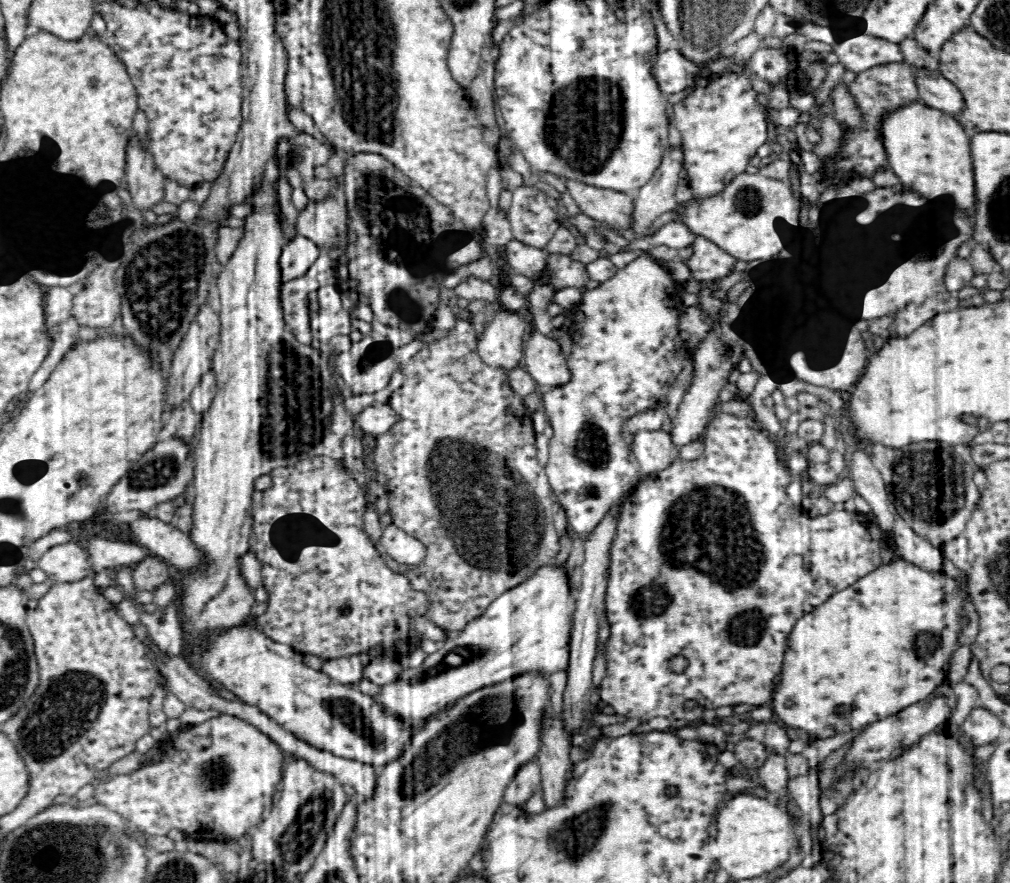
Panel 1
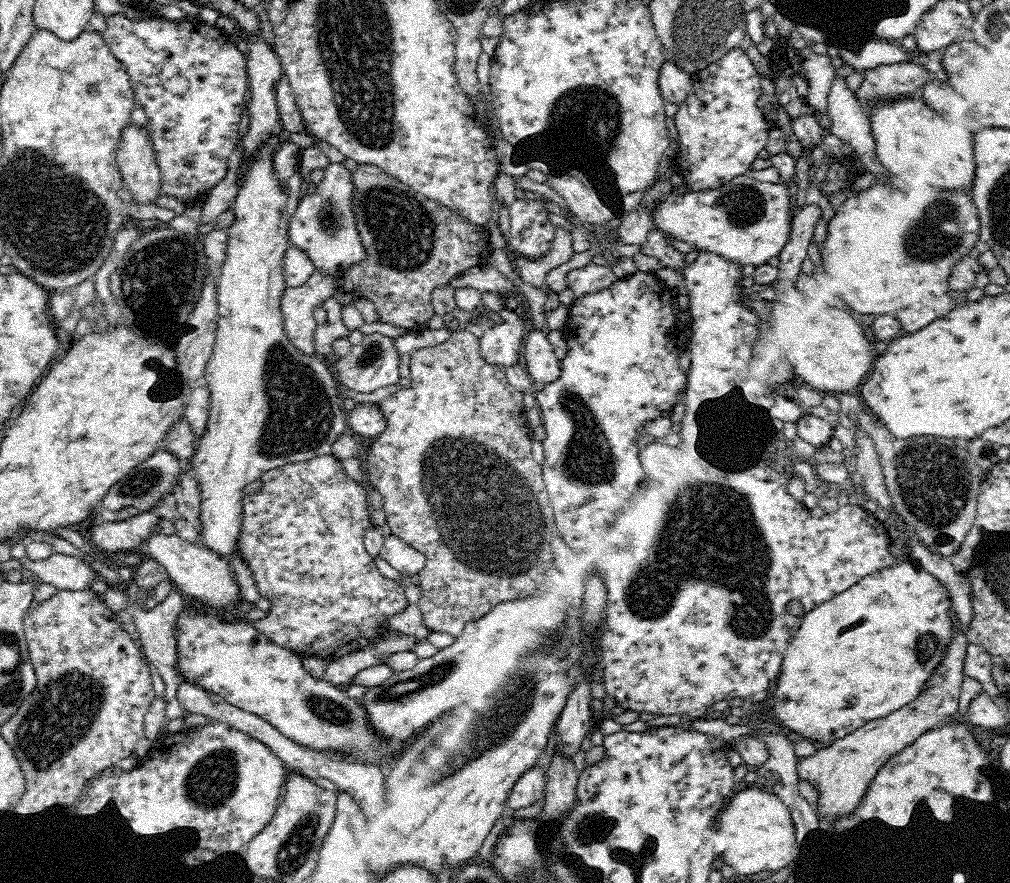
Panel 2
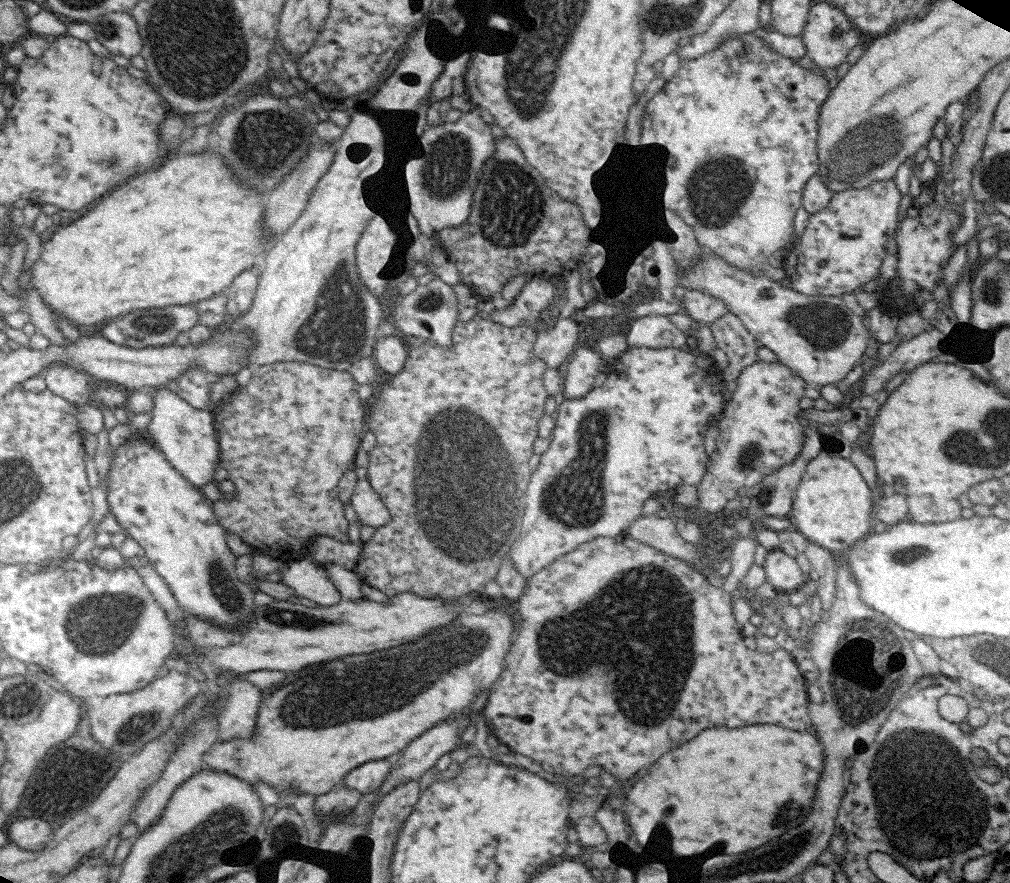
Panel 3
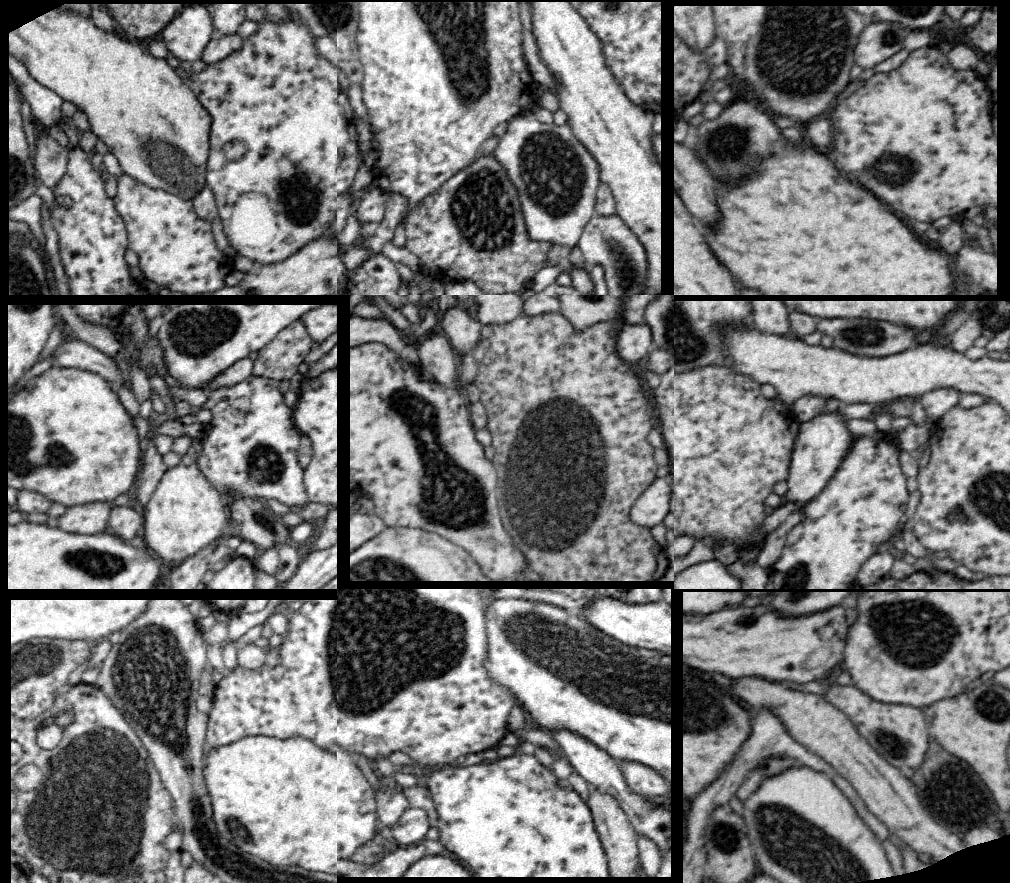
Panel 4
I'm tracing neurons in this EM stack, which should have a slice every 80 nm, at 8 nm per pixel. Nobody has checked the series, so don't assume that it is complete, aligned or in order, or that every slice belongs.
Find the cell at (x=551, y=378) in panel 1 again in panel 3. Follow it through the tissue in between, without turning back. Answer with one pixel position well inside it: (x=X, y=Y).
(x=586, y=364)

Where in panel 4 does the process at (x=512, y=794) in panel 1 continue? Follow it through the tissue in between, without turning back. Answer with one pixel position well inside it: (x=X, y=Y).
(x=648, y=785)

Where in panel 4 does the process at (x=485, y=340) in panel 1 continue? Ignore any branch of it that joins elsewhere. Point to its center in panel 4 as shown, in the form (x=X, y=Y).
(x=462, y=334)

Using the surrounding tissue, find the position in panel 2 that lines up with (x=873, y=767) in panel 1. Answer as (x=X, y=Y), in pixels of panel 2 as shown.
(x=876, y=763)

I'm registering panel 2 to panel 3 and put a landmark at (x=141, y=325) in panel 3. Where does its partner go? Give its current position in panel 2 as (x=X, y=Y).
(x=123, y=495)

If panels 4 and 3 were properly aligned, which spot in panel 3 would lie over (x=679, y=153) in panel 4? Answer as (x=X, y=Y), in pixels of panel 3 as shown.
(x=318, y=145)

